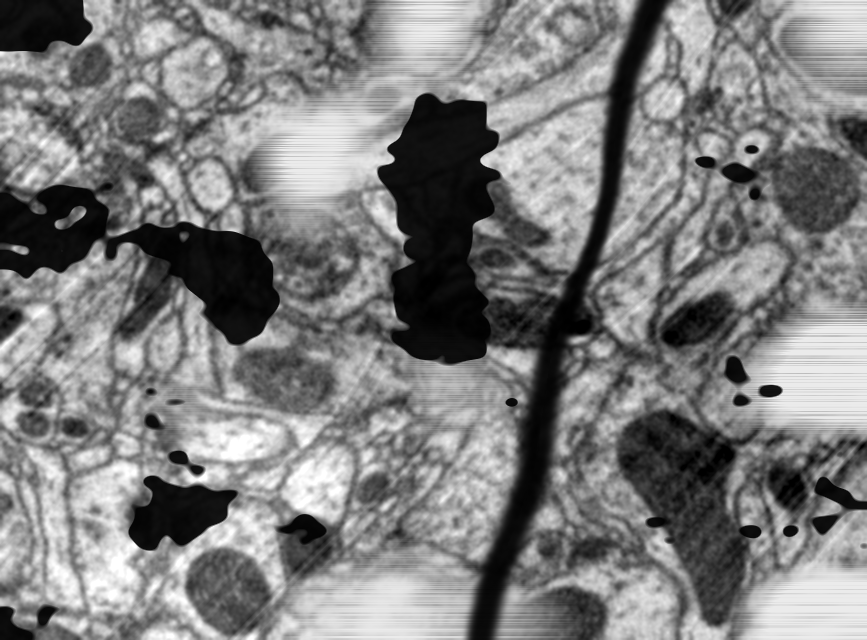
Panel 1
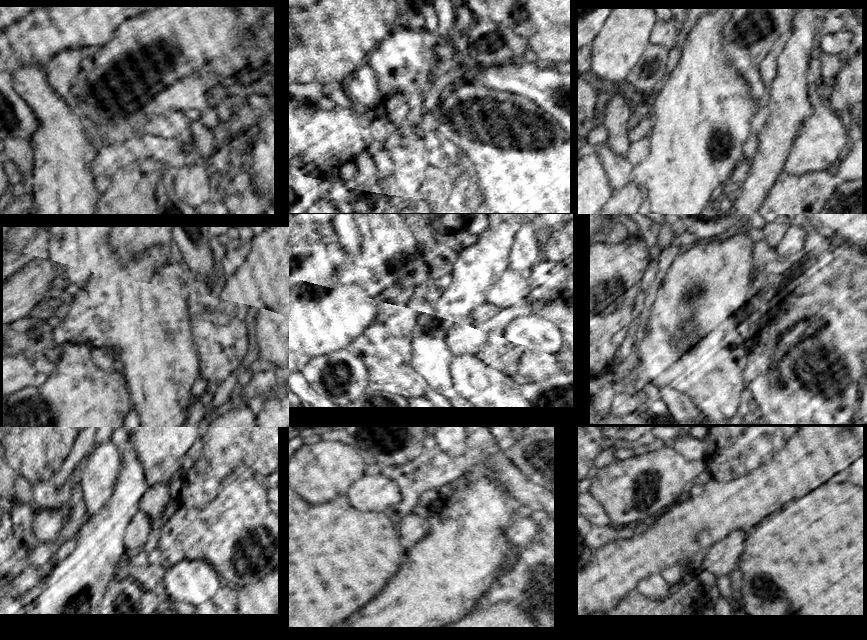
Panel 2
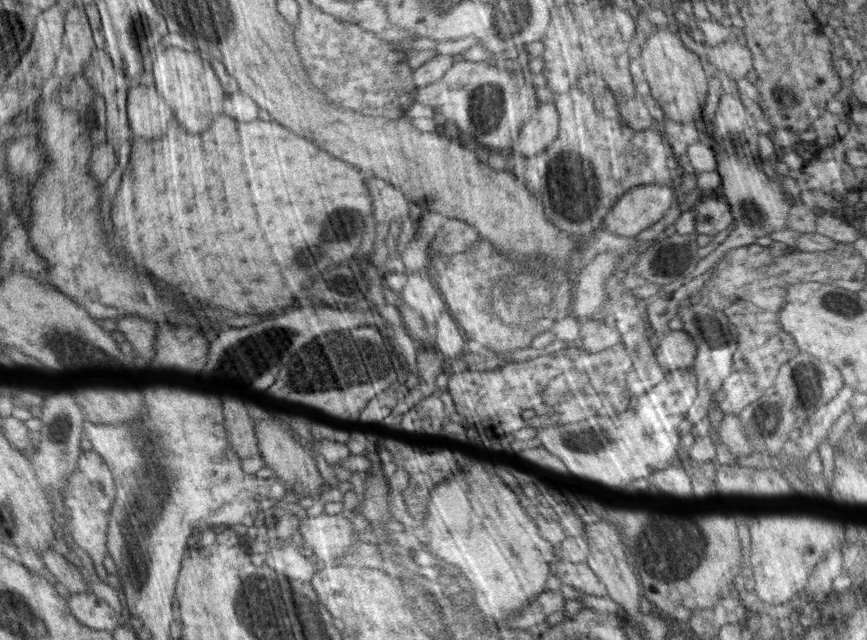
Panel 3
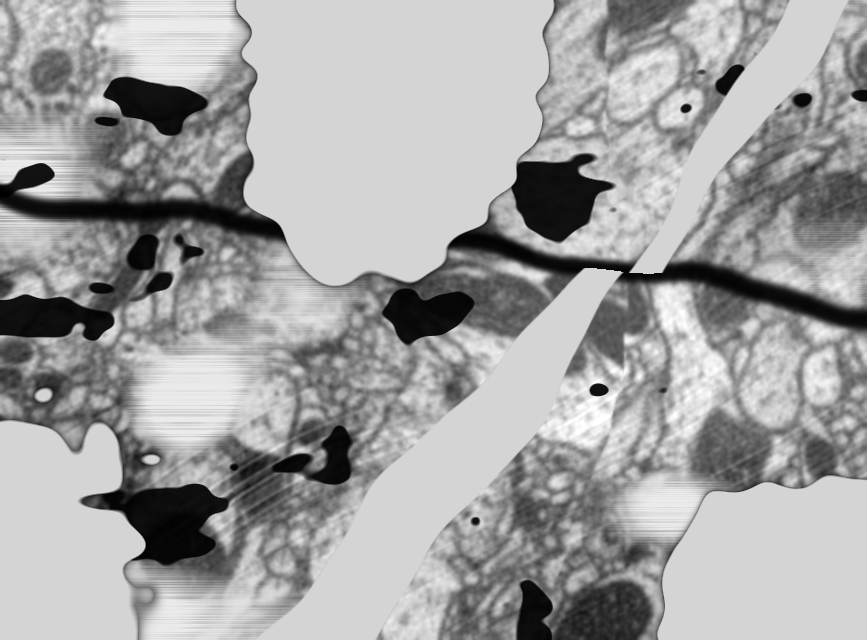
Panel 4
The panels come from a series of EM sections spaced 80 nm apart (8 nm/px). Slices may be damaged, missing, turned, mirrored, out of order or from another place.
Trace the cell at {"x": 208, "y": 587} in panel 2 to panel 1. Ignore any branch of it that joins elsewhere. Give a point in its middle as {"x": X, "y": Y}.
{"x": 211, "y": 187}

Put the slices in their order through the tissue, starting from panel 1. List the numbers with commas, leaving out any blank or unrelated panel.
1, 4, 3, 2

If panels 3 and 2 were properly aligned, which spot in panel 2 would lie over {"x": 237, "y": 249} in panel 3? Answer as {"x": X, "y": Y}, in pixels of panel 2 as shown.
{"x": 853, "y": 606}

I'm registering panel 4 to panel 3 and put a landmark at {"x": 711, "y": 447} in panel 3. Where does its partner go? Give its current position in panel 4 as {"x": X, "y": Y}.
{"x": 102, "y": 401}

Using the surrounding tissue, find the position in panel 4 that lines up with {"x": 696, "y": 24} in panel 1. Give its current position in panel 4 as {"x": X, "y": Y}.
{"x": 719, "y": 27}

